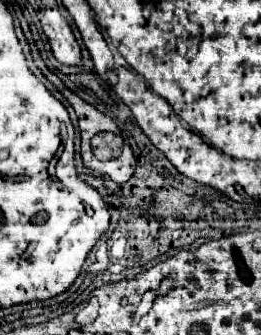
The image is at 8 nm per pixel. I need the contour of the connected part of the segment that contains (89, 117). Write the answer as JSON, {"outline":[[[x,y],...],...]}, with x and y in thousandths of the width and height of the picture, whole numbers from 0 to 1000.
{"outline":[[[234,269],[234,281],[264,299],[264,310],[280,316],[295,352],[303,352],[303,394],[310,394],[310,418],[349,418],[356,400],[372,394],[456,394],[448,370],[387,340],[372,322],[356,322],[349,310],[333,310],[326,299],[310,299],[295,281],[280,281],[272,269]]]}

